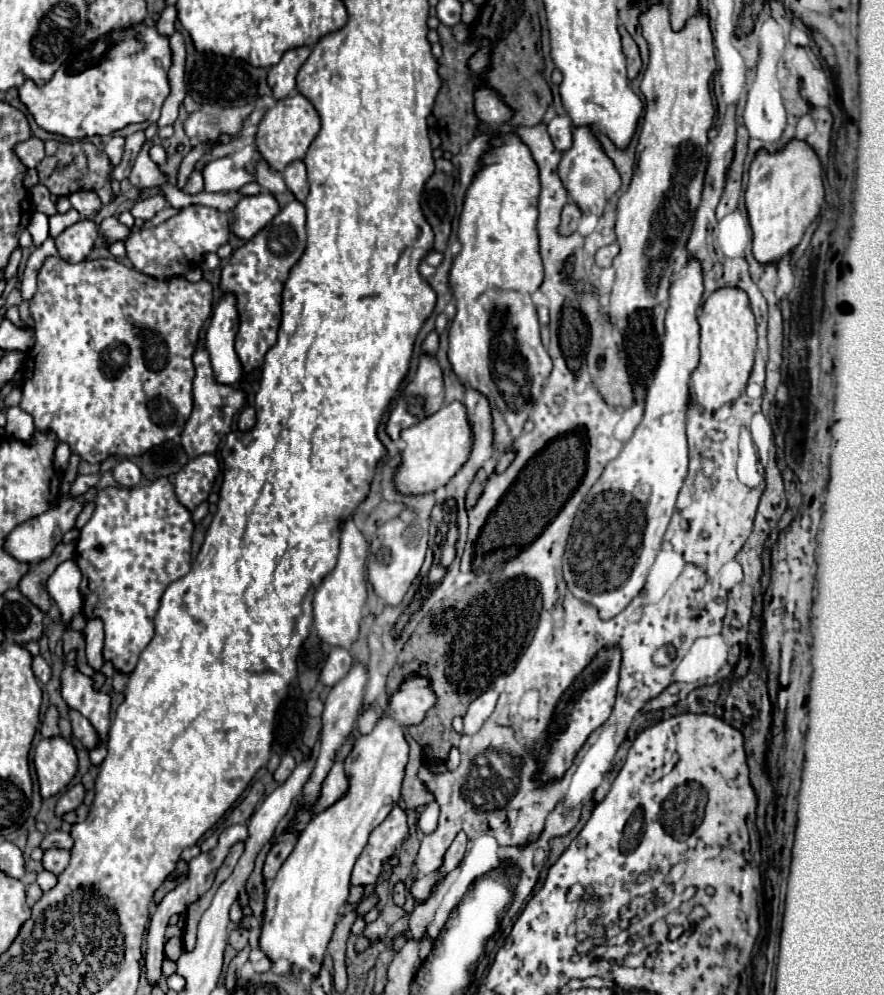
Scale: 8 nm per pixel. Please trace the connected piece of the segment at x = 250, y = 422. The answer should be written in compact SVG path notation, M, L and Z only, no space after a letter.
M246 406L241 415L239 415L239 421L237 421L237 427L240 432L249 431L256 424L256 412L252 406Z

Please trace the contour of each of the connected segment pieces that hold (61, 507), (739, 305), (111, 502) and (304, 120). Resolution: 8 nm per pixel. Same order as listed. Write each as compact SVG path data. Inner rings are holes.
M91 487L85 495L75 497L71 501L61 501L57 507L51 507L49 511L45 511L43 515L37 515L33 519L27 519L25 523L19 523L7 537L5 537L5 551L9 551L9 555L13 555L17 561L21 563L41 563L43 559L47 559L53 553L53 547L57 543L61 543L63 535L67 531L71 531L75 527L75 519L79 515L79 511L83 509L83 503L91 501L97 493L97 487Z
M719 289L703 305L701 325L701 361L691 375L691 389L695 401L705 411L719 411L723 405L739 399L757 351L755 317L749 307L749 299L741 289Z
M161 477L151 483L151 487L107 487L101 489L95 497L95 511L85 527L79 531L75 561L83 575L81 579L81 597L83 597L83 615L85 619L101 619L105 627L105 645L103 661L113 663L121 673L131 673L137 665L141 651L149 645L153 637L153 617L157 613L157 603L165 587L179 577L189 573L191 567L191 537L195 523L191 511L177 503L173 483L167 477Z
M295 93L291 97L277 101L275 107L271 107L263 115L259 129L257 129L255 145L261 153L261 157L271 165L271 169L283 171L291 161L305 157L305 153L307 153L311 141L317 137L319 129L321 129L321 119L319 119L315 107L301 93Z

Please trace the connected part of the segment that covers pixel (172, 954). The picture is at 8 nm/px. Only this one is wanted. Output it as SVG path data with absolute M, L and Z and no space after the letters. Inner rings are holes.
M173 937L165 943L165 955L171 959L171 961L177 961L179 955L183 953L183 945L181 945L181 939L179 937Z

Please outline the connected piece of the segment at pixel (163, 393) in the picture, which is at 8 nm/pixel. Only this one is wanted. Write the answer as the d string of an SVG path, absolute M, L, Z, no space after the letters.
M59 255L45 257L41 269L37 271L37 291L33 299L29 301L29 311L33 319L33 329L35 329L35 345L27 351L25 361L23 361L23 399L19 407L27 411L33 421L37 431L51 431L57 435L59 443L67 443L71 447L71 453L77 455L81 461L87 463L101 463L109 455L117 455L119 459L129 459L133 455L143 455L151 447L157 447L165 441L175 439L181 435L191 409L193 409L193 353L195 345L199 341L199 333L207 317L211 315L211 285L203 279L197 283L187 281L185 277L175 277L175 279L155 279L149 275L143 275L135 269L129 269L121 265L115 259L93 259L93 261L81 261L77 265L67 263Z

